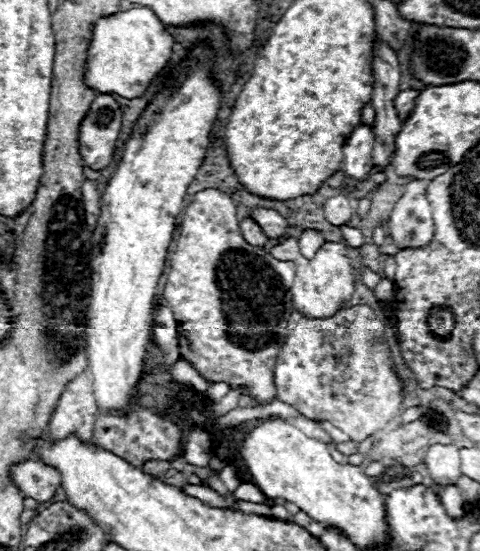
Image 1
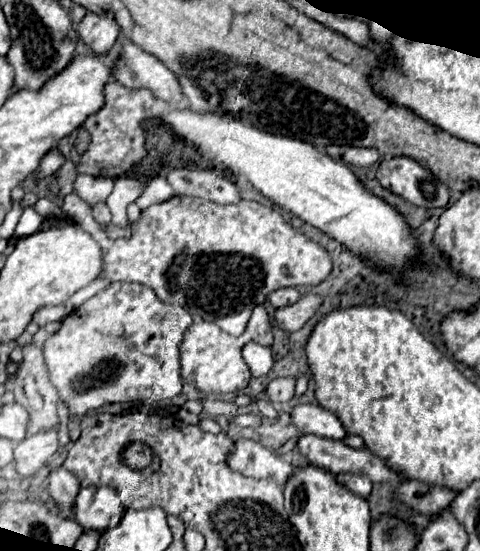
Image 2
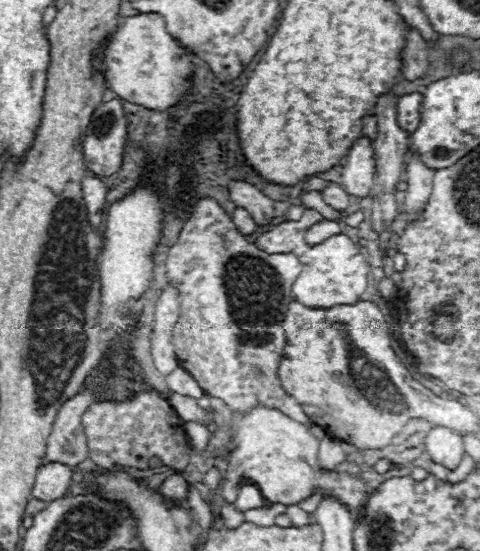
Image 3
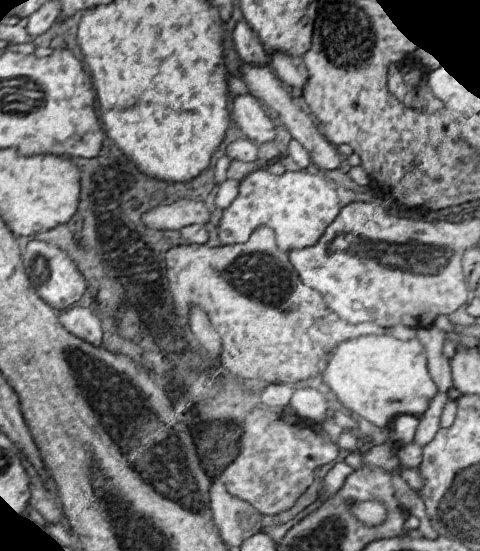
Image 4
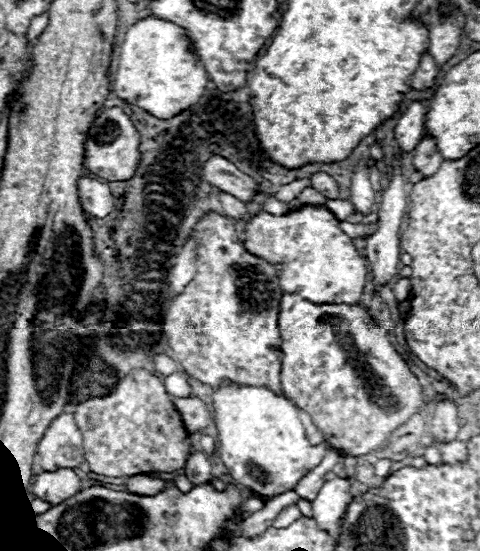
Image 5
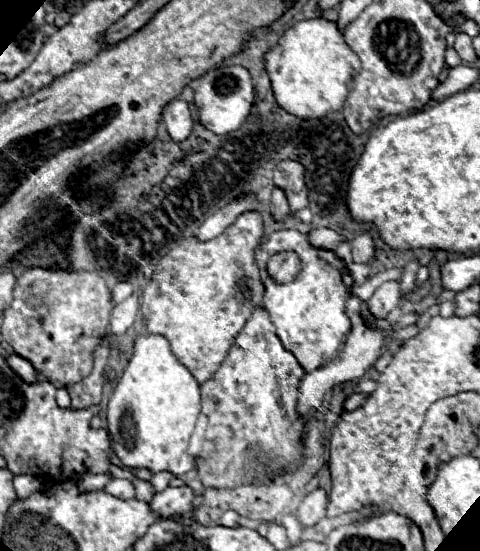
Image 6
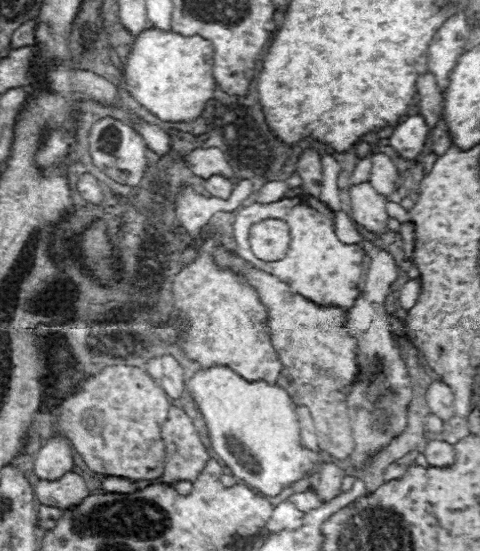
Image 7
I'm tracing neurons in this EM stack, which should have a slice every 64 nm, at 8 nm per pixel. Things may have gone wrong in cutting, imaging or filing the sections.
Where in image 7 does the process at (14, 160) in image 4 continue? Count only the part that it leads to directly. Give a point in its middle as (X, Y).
(171, 75)

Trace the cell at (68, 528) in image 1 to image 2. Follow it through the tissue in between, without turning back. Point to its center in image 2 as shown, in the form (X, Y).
(42, 43)

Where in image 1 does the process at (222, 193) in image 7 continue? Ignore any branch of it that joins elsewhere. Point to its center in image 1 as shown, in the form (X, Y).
(252, 232)

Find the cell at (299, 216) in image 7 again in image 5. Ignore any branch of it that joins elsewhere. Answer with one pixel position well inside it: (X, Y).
(320, 262)

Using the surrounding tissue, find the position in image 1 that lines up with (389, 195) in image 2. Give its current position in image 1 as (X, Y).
(121, 155)

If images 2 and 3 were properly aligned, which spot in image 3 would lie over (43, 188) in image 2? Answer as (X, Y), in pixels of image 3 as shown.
(211, 489)

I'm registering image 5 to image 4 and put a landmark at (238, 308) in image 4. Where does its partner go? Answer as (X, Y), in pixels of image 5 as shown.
(216, 297)

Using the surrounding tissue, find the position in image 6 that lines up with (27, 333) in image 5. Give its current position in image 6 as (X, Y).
(39, 185)

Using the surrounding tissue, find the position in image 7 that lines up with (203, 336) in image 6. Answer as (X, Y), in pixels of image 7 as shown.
(250, 346)

